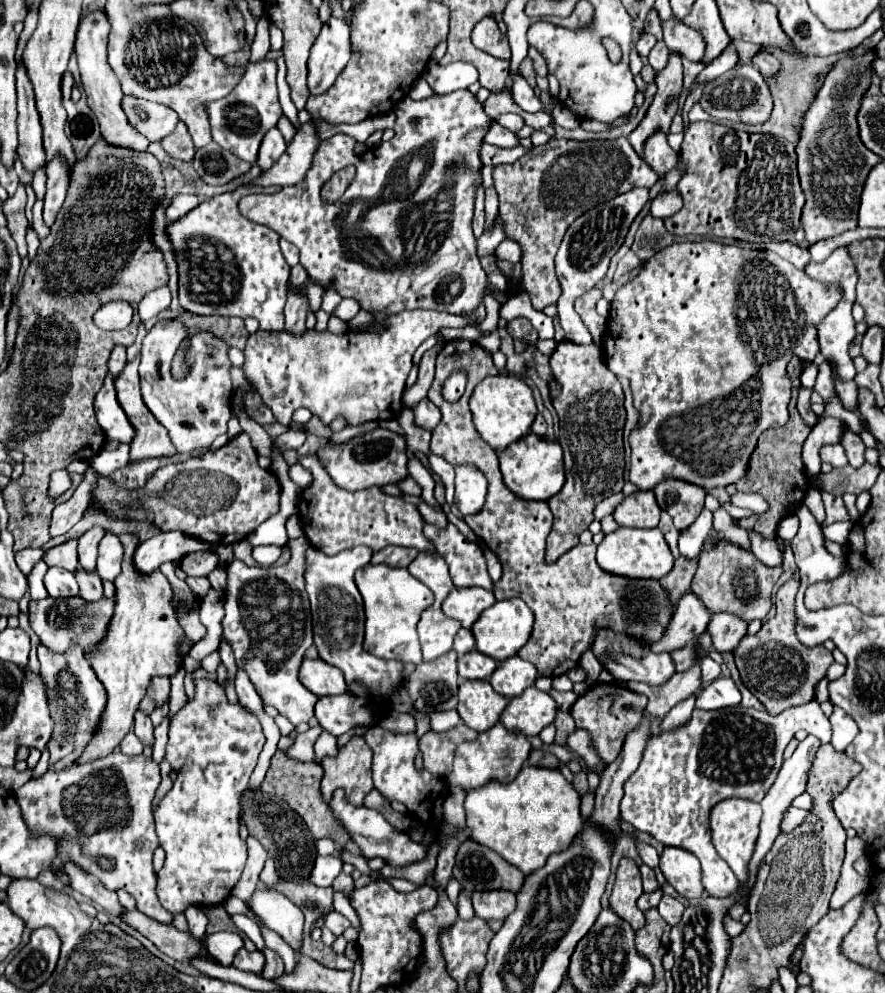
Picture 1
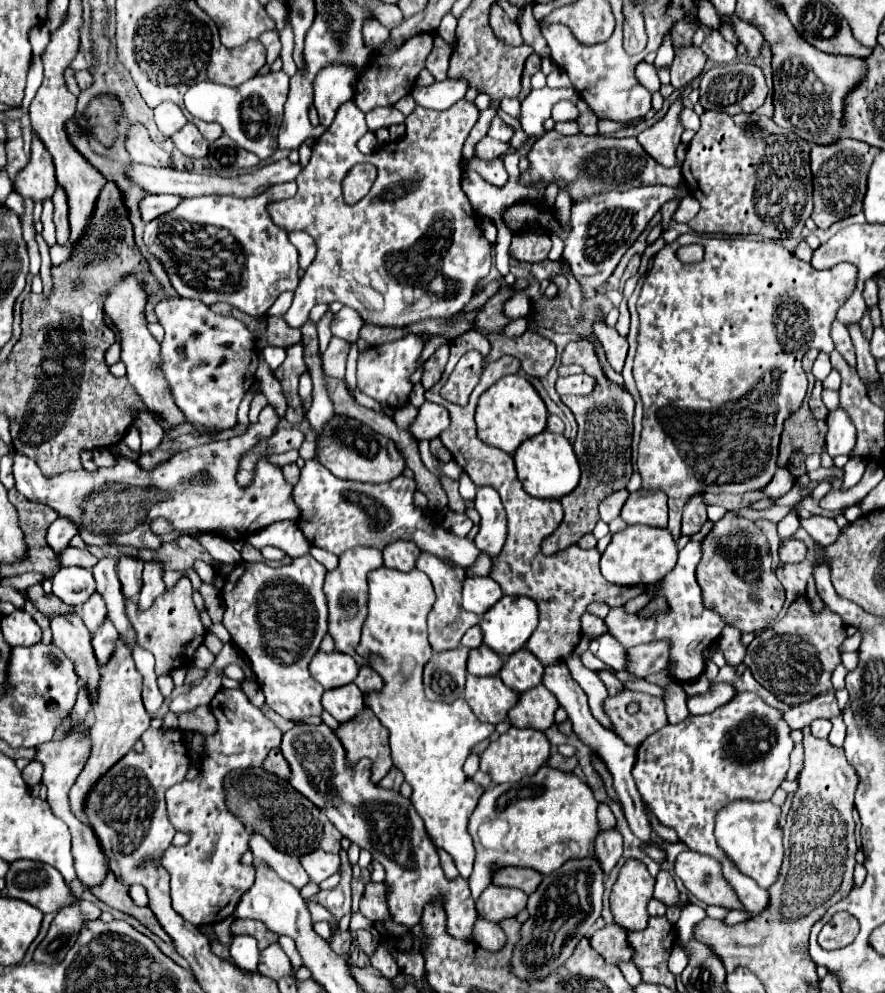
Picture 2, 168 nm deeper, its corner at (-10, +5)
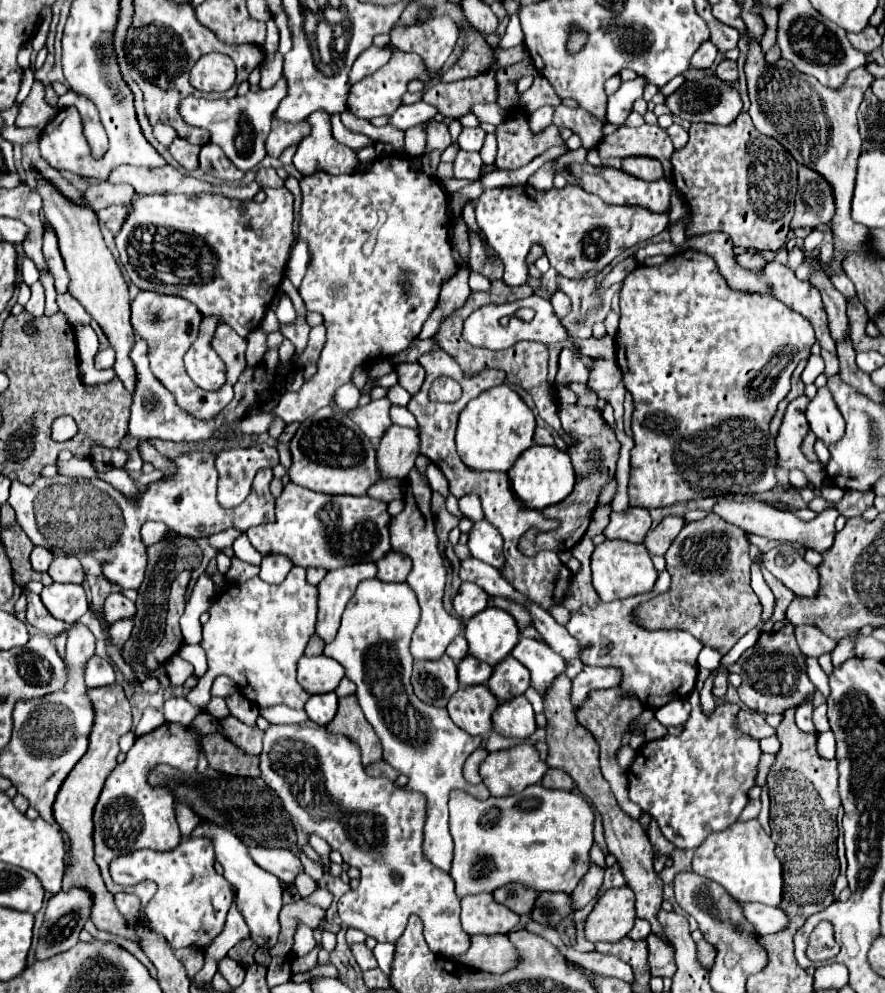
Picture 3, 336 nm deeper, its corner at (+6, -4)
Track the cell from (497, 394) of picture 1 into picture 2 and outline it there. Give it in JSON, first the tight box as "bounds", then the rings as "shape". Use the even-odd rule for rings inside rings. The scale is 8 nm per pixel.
{"bounds":[476,375,546,455],"shape":[[[506,375],[496,385],[492,385],[478,401],[476,407],[476,429],[478,439],[490,447],[496,447],[508,455],[530,437],[546,429],[546,405],[540,399],[538,391],[522,375]]]}

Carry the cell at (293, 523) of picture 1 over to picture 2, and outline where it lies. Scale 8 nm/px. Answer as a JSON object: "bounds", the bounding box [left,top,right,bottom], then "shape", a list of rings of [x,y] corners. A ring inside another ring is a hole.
{"bounds":[14,405,300,551],"shape":[[[268,405],[260,413],[258,423],[250,425],[244,435],[180,451],[150,471],[140,469],[134,461],[118,457],[118,463],[110,469],[76,469],[44,477],[30,457],[14,453],[16,489],[26,499],[44,503],[60,517],[76,523],[78,535],[86,545],[128,545],[156,551],[162,541],[150,531],[150,521],[154,517],[170,517],[172,525],[184,531],[194,527],[220,529],[228,539],[246,537],[276,521],[296,521],[296,517],[300,517],[292,501],[292,485],[286,483],[282,467],[260,461],[252,489],[240,489],[236,485],[236,461],[240,461],[240,453],[256,445],[256,441],[270,437],[278,421],[276,409]]]}

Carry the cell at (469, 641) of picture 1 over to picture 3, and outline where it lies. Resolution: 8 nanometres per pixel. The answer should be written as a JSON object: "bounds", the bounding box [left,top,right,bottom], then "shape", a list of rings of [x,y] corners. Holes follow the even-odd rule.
{"bounds":[446,634,468,662],"shape":[[[460,634],[460,636],[456,636],[456,638],[448,644],[446,654],[448,654],[452,660],[460,662],[460,660],[468,654],[468,642],[466,642],[466,638],[464,638],[462,634]]]}

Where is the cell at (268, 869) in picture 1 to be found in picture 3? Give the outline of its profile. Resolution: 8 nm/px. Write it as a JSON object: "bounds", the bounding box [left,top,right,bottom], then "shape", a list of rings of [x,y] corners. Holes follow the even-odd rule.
{"bounds":[304,888,332,908],"shape":[[[318,888],[312,896],[306,896],[304,898],[304,902],[310,902],[310,904],[314,904],[314,906],[320,906],[320,908],[328,908],[330,906],[330,902],[332,902],[332,894],[328,892],[328,890],[324,890],[324,888]]]}

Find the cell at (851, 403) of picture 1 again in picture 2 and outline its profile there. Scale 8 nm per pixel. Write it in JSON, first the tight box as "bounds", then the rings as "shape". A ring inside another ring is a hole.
{"bounds":[832,321,856,365],"shape":[[[834,321],[832,323],[832,341],[836,345],[836,351],[850,363],[854,365],[856,363],[856,357],[854,357],[854,345],[852,345],[852,339],[848,335],[848,329],[840,323],[840,321]]]}

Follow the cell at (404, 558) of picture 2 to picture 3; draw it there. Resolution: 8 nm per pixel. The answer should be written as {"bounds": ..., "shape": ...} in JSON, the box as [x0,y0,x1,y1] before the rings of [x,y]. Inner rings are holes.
{"bounds":[376,550,412,582],"shape":[[[390,550],[384,558],[380,558],[380,562],[376,562],[378,566],[378,578],[384,582],[404,582],[406,576],[410,574],[412,568],[412,560],[400,552]]]}

